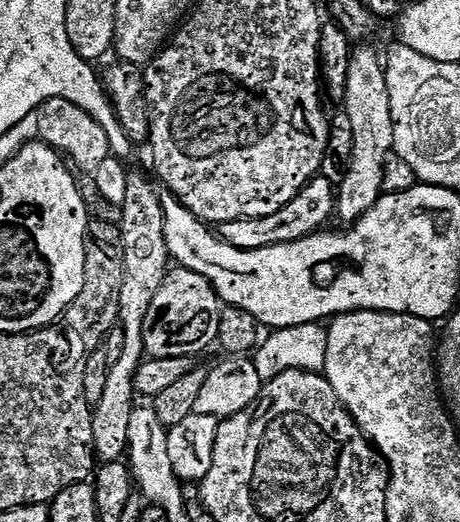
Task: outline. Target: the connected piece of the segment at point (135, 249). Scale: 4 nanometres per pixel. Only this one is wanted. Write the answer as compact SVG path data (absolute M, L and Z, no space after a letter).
M131 170L127 177L127 189L125 198L120 206L122 212L122 240L124 241L124 281L120 285L120 309L118 318L124 329L124 351L120 361L108 368L108 385L104 385L104 397L100 397L98 403L93 404L94 413L94 453L102 463L117 463L127 454L129 418L136 408L136 392L134 390L134 378L136 369L142 364L146 355L144 345L144 321L148 317L148 309L160 289L160 285L166 280L168 268L172 260L168 253L168 241L164 241L164 211L162 209L162 195L159 188L149 183L140 172Z

